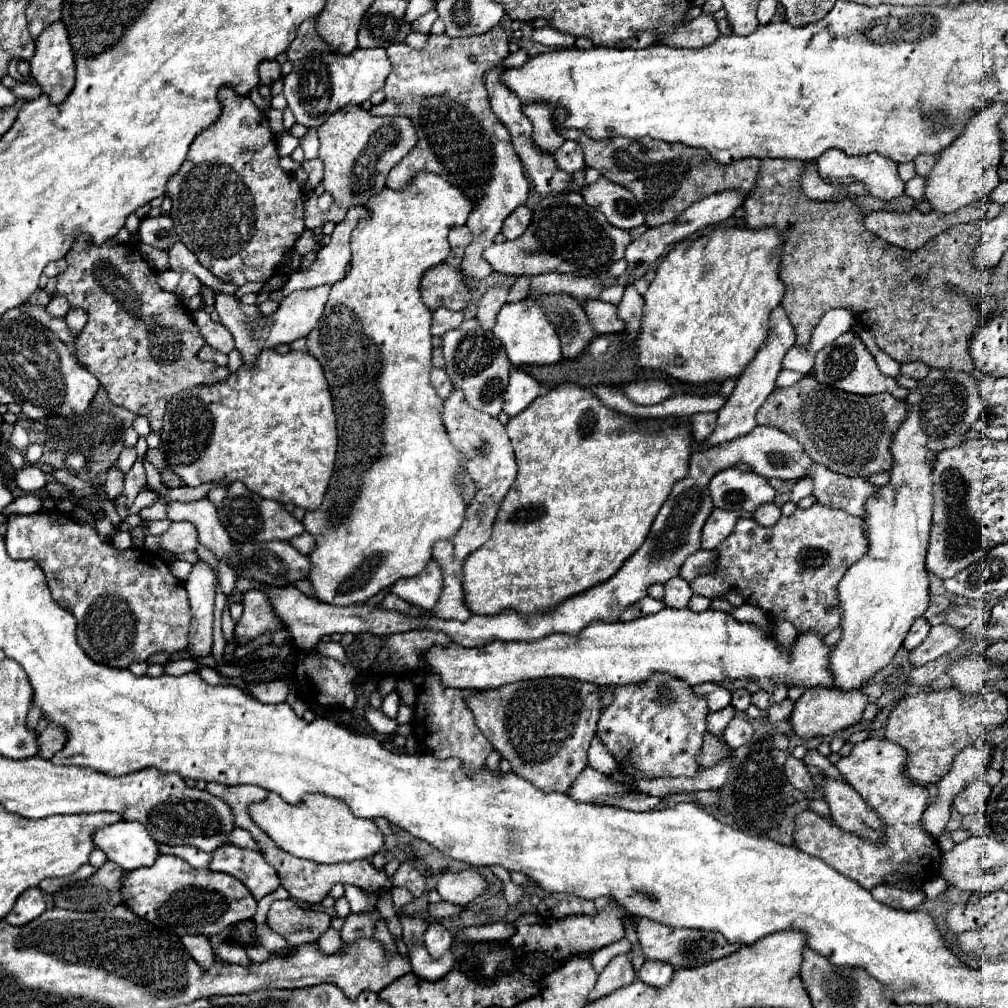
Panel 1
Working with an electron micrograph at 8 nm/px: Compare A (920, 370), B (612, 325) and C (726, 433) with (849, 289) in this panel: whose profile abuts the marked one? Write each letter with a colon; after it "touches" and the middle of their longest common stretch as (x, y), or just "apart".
A: touches (917, 361)
B: apart
C: touches (790, 323)

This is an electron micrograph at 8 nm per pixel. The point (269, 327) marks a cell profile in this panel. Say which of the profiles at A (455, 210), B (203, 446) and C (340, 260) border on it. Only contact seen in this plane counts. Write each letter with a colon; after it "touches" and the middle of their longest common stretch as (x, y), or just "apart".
A: touches (322, 313)
B: touches (258, 357)
C: touches (306, 289)

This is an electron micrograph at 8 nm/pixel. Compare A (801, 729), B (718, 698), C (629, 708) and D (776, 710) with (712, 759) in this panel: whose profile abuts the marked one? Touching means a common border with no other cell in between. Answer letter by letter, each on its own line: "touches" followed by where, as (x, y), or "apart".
A: apart
B: apart
C: touches (700, 750)
D: apart

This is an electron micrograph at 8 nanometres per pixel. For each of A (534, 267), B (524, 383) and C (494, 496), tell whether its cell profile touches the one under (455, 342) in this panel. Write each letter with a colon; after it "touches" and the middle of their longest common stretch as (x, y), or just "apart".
A: apart
B: touches (506, 389)
C: touches (473, 406)

